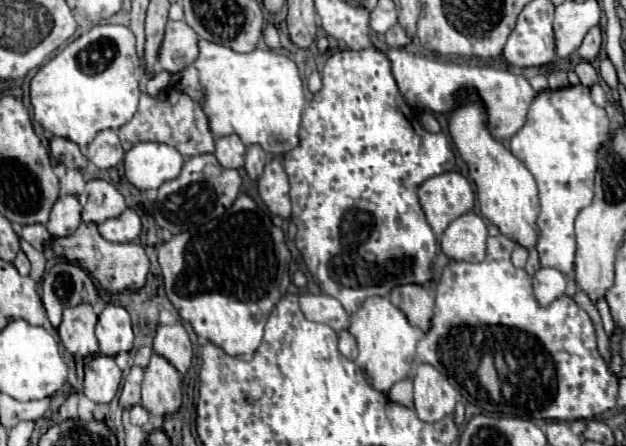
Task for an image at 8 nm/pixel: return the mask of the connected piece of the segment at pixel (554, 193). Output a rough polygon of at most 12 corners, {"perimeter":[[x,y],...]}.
{"perimeter":[[583,84],[535,96],[509,150],[539,188],[541,266],[573,274],[609,118]]}

